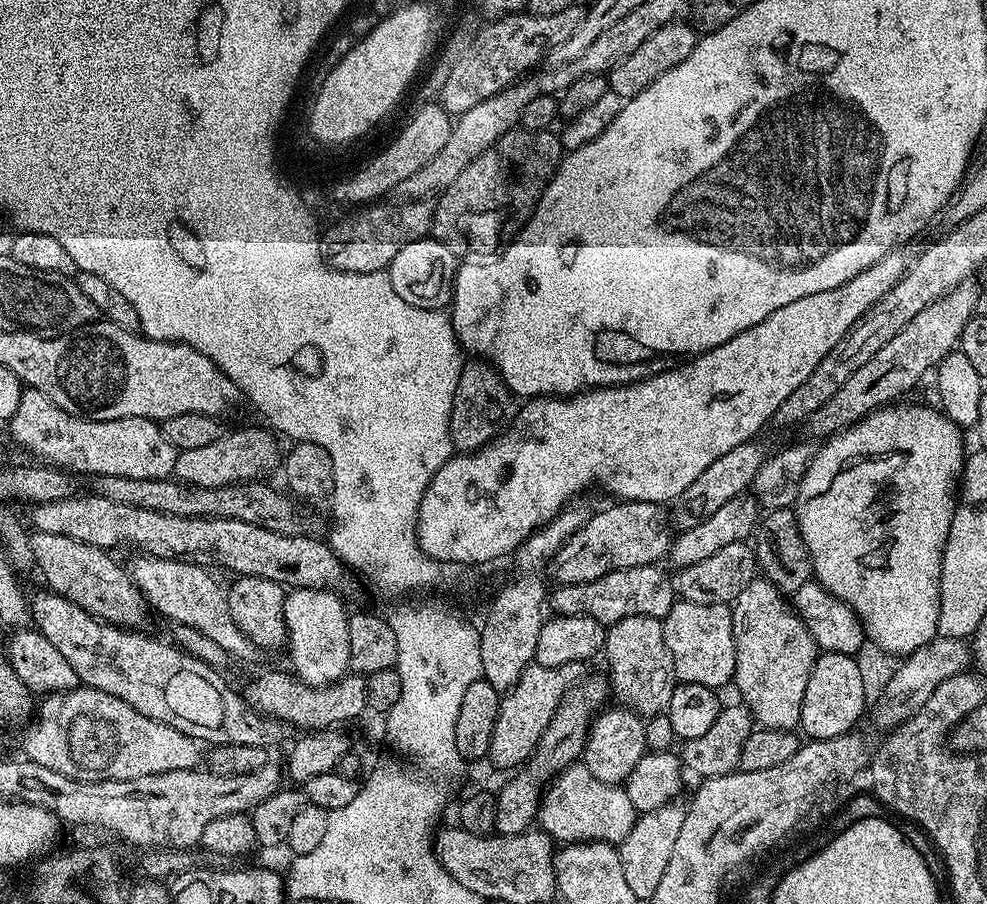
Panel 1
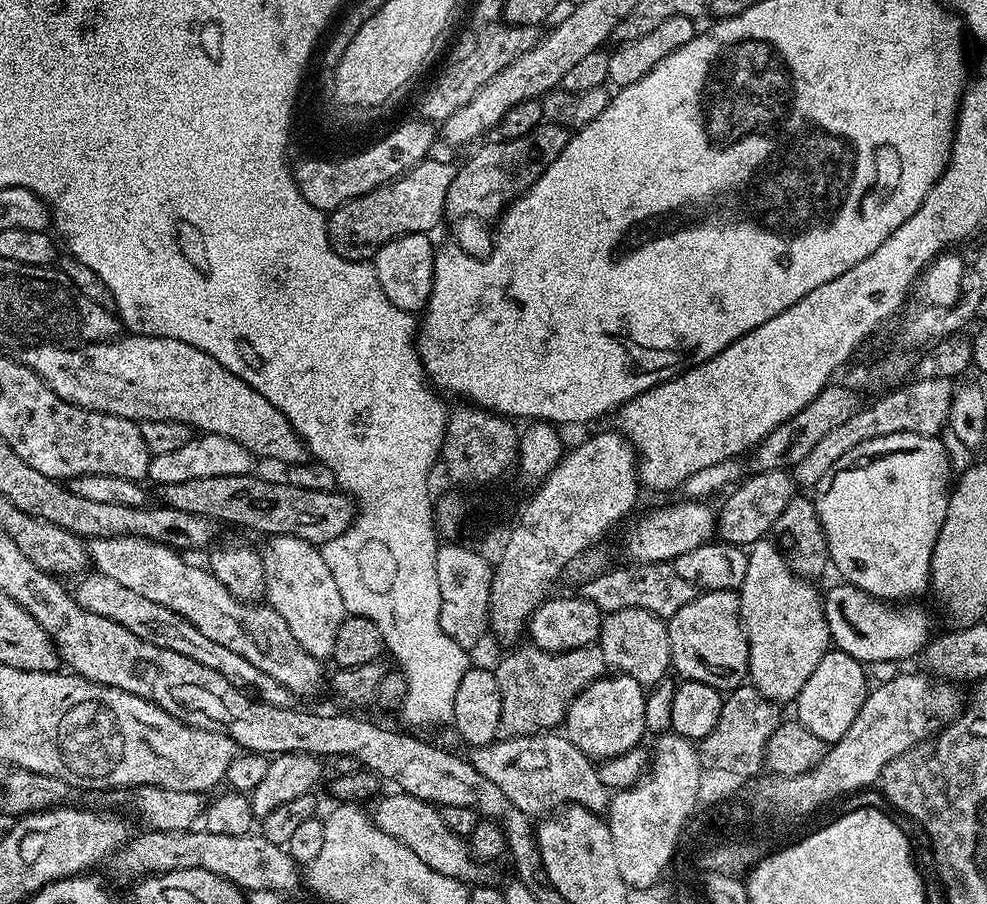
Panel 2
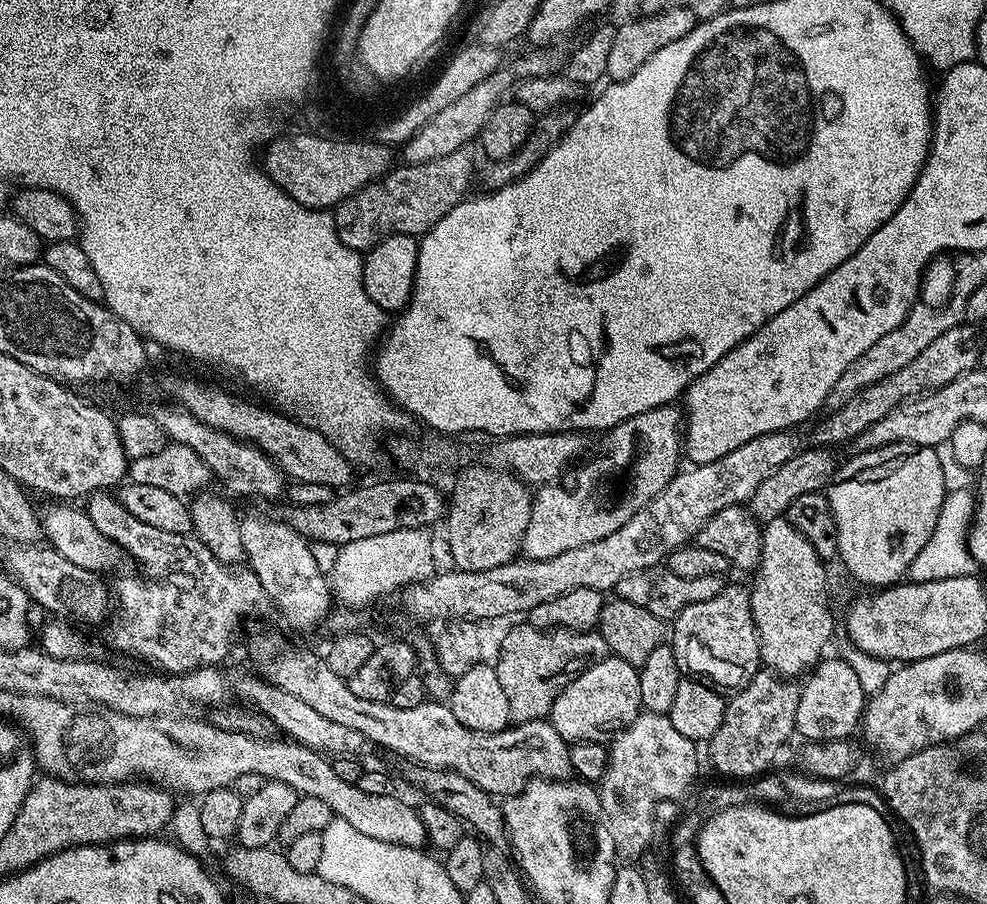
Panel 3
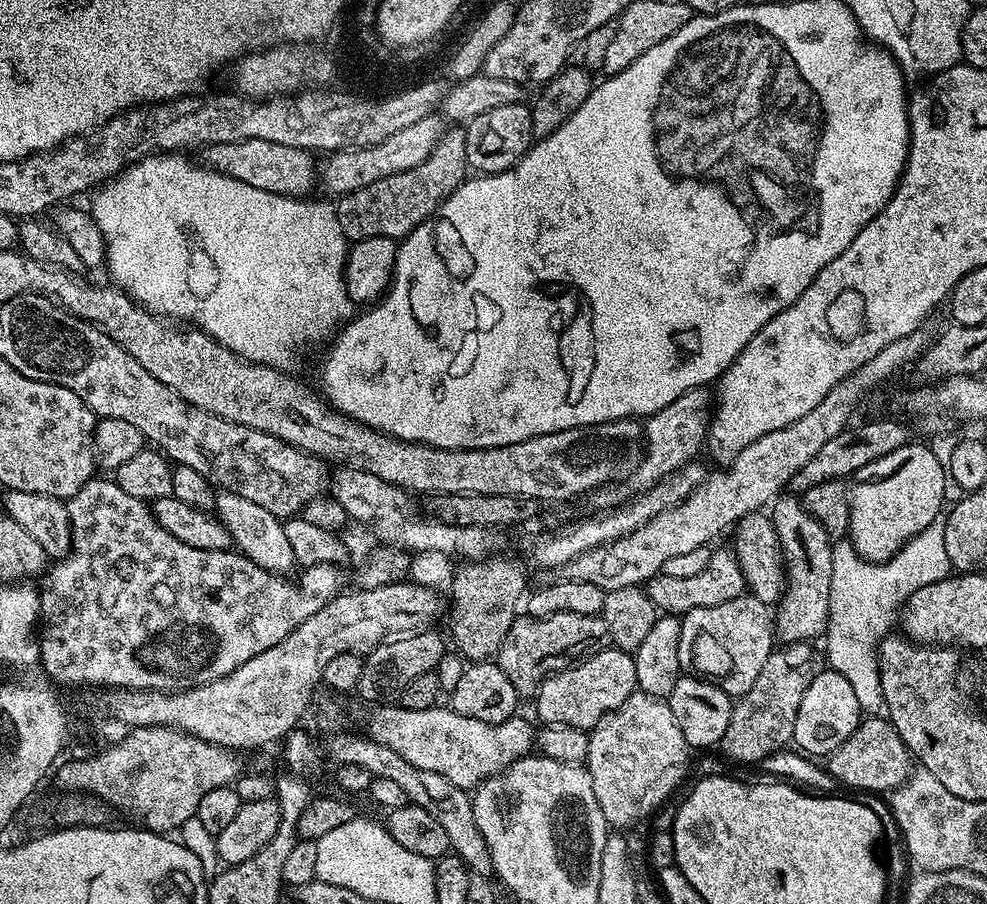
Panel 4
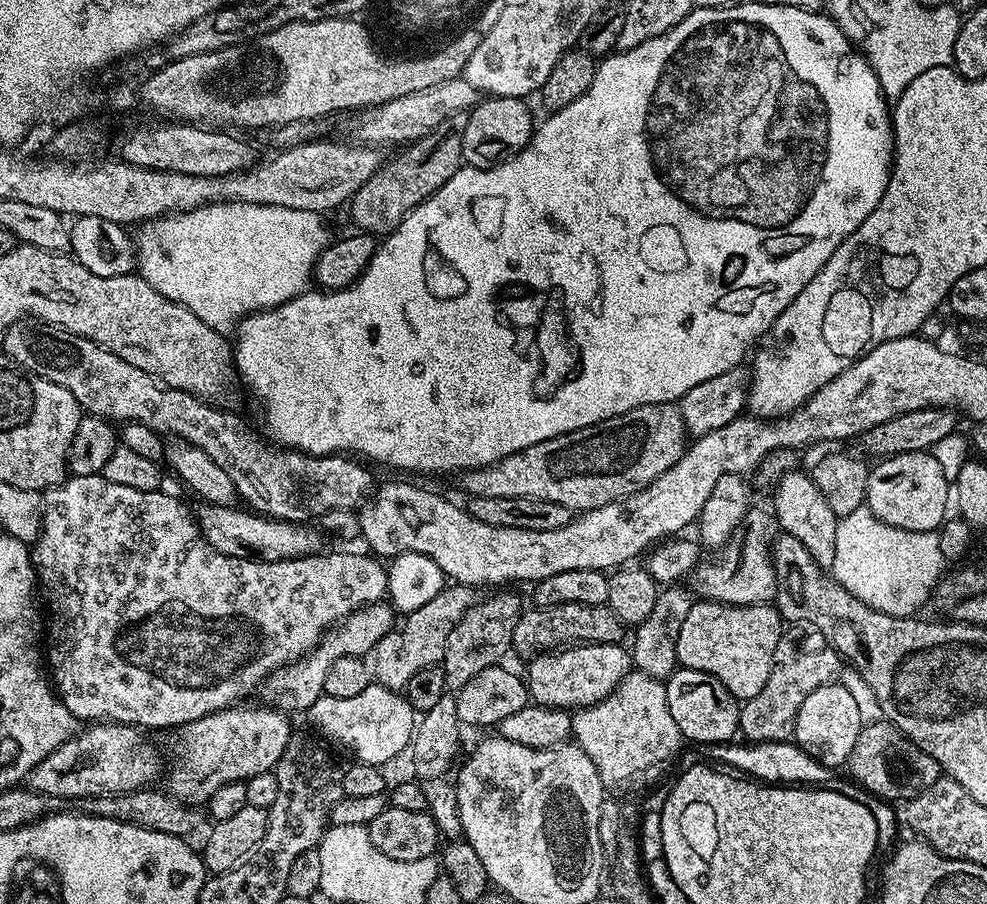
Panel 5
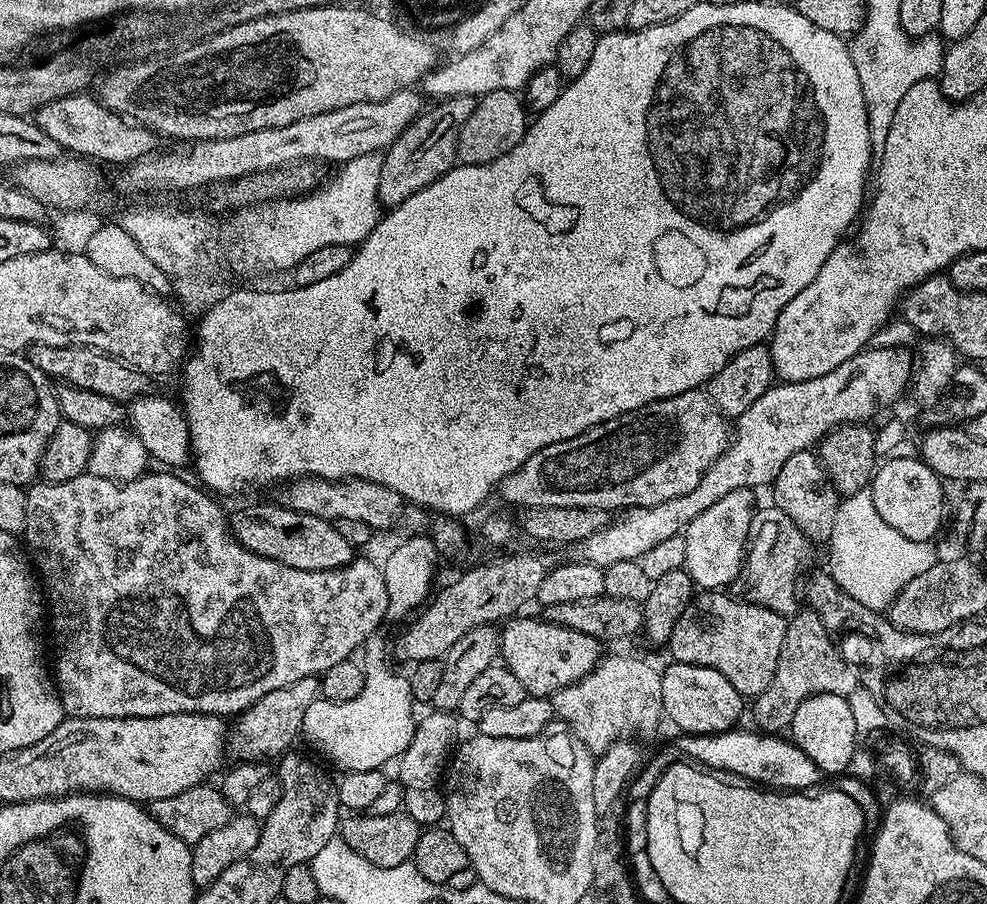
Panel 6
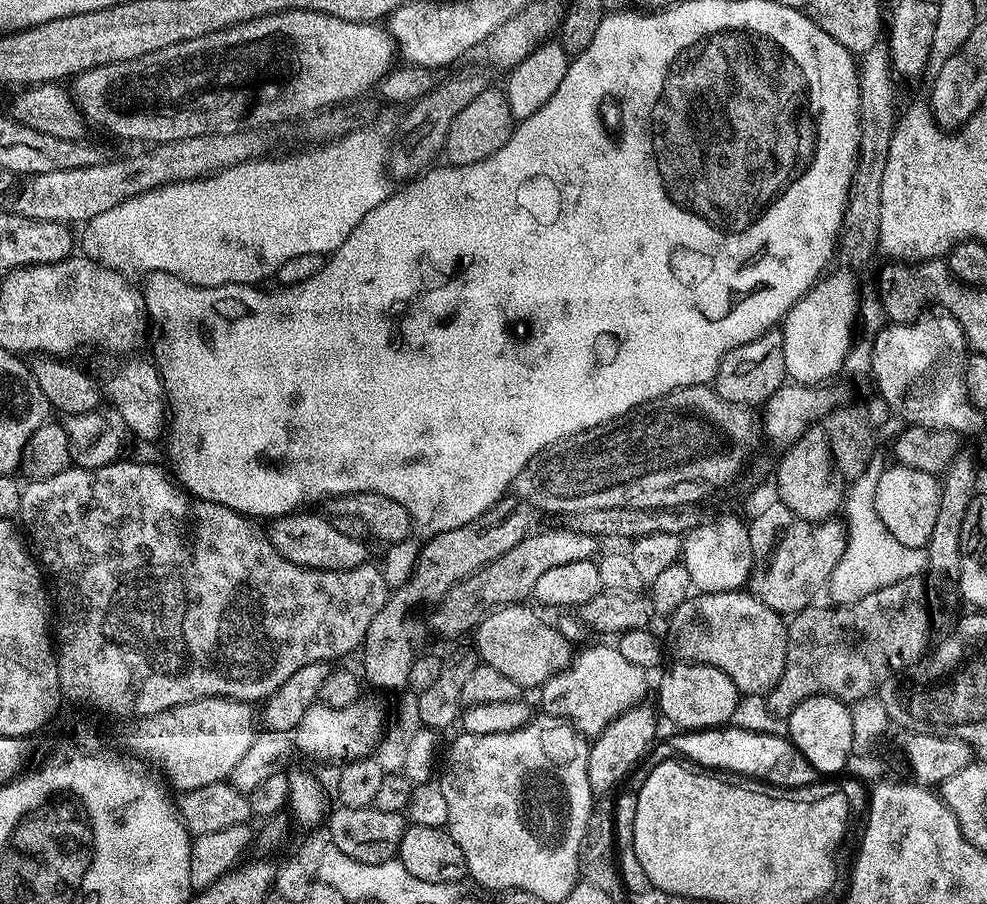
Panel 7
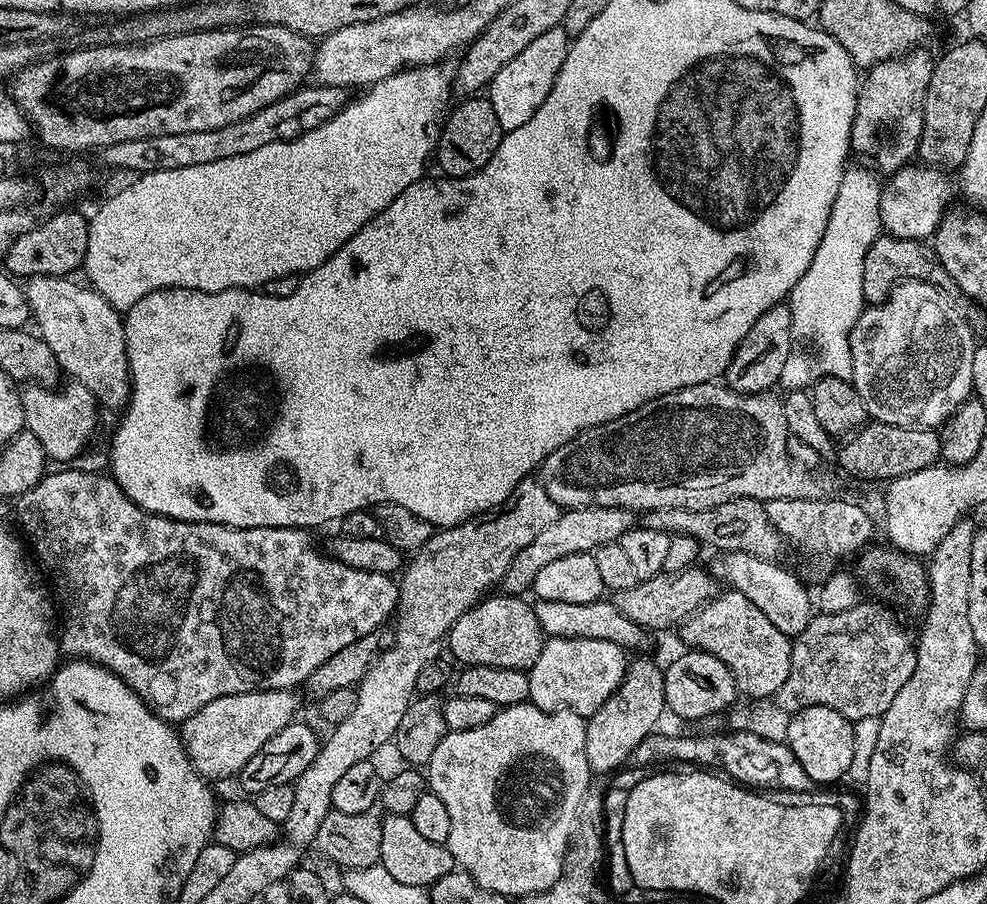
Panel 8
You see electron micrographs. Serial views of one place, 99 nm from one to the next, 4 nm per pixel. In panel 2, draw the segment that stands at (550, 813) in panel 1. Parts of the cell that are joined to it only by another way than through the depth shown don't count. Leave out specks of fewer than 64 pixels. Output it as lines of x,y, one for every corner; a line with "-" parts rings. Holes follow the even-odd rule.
550,731
539,732
537,736
500,738
471,749
470,759
474,767
486,774
512,805
529,818
543,817
561,806
589,808
597,814
607,809
610,790
602,782
597,765
582,754
567,735

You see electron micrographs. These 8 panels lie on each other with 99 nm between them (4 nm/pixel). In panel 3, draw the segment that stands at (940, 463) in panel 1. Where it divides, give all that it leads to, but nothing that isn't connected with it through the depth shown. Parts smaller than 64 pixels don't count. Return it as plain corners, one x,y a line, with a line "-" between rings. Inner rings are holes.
892,444
882,446
880,449
872,449
869,452
857,452
850,455
848,461
841,463
832,476
832,481
828,483
826,495
830,502
830,510
834,522
838,526
838,560
848,567
848,572
856,580
861,580
864,584
876,584
872,586
891,586
905,579
910,562
918,558
922,546
930,542
930,534
934,534
934,526
938,523
938,514
942,510
942,504
946,495
944,488
944,468
940,465
939,451
936,448
923,448
912,444

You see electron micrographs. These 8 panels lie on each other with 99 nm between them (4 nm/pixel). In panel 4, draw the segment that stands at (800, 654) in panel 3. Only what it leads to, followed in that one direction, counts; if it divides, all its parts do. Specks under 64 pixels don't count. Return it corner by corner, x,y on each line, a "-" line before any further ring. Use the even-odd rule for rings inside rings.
784,494
771,505
770,515
772,525
776,528
778,542
780,543
780,555
784,558
784,571
786,579
784,591
774,608
774,632
781,636
784,644
798,644
812,642
823,637
828,631
828,607
830,606
830,566
832,565
833,541
829,540
826,530
804,508
803,499
792,494

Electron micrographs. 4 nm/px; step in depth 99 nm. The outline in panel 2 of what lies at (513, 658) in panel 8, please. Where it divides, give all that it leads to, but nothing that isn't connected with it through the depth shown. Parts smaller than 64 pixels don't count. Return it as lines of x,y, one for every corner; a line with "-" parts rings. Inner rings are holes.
605,674
572,700
564,716
563,731
593,762
612,760
626,754
631,748
641,747
640,739
646,736
645,695
645,685
634,682
629,676

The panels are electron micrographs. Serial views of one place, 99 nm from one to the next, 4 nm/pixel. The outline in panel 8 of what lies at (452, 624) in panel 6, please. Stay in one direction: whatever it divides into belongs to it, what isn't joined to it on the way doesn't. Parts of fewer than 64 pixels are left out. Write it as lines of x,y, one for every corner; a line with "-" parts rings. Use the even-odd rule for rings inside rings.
590,506
589,508
570,508
561,511
546,530
535,536
530,546
522,546
514,558
514,562
506,570
502,588
508,594
524,594
532,587
534,578
545,566
558,558
566,558
566,554
595,553
596,549
614,544
620,535
630,530
638,520
637,513
631,508
611,508
610,506

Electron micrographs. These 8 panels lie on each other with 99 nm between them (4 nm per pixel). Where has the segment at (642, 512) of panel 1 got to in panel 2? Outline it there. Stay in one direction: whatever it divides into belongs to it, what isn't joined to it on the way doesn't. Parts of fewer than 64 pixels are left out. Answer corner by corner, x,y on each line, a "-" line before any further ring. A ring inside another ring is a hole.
696,498
681,499
681,504
668,504
665,508
656,508
648,512
636,528
628,532
628,552
638,564
662,564
678,558
678,554
687,554
697,546
709,543
717,535
717,513
711,503
701,502

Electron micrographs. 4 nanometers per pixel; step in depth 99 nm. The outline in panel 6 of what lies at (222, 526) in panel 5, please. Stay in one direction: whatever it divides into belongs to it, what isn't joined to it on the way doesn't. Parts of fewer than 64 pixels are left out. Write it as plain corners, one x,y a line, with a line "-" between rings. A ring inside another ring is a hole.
279,502
273,504
252,504
249,508
240,508
236,513
231,513
230,527
232,536
246,550
258,554
262,558
270,558
274,562
282,562
286,566
294,566
294,570
334,570
345,568
354,559
354,549
342,534
338,534
335,523
323,520
314,514
302,514
298,510
285,508

